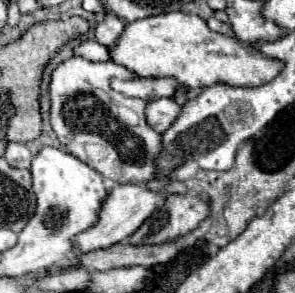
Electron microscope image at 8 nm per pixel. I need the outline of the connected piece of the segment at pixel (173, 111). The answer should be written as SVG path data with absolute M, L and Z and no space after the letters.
M156 98L146 108L146 120L152 128L156 128L156 132L166 132L180 116L180 110L182 106L172 98Z

